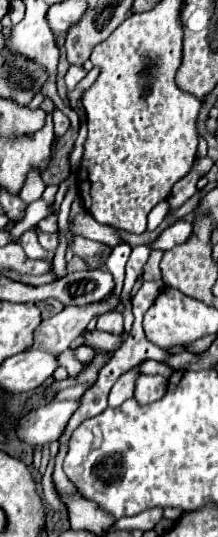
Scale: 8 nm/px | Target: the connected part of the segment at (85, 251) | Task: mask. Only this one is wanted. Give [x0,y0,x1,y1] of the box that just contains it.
[72,236,110,258]

